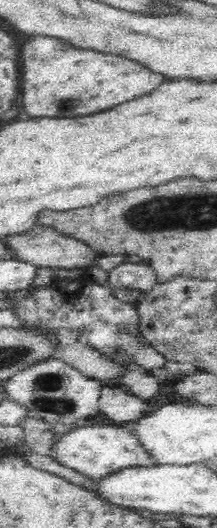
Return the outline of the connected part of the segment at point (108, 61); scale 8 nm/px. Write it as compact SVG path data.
M35 37L21 49L21 107L25 117L77 117L151 93L165 78L126 57L75 49L57 37Z

